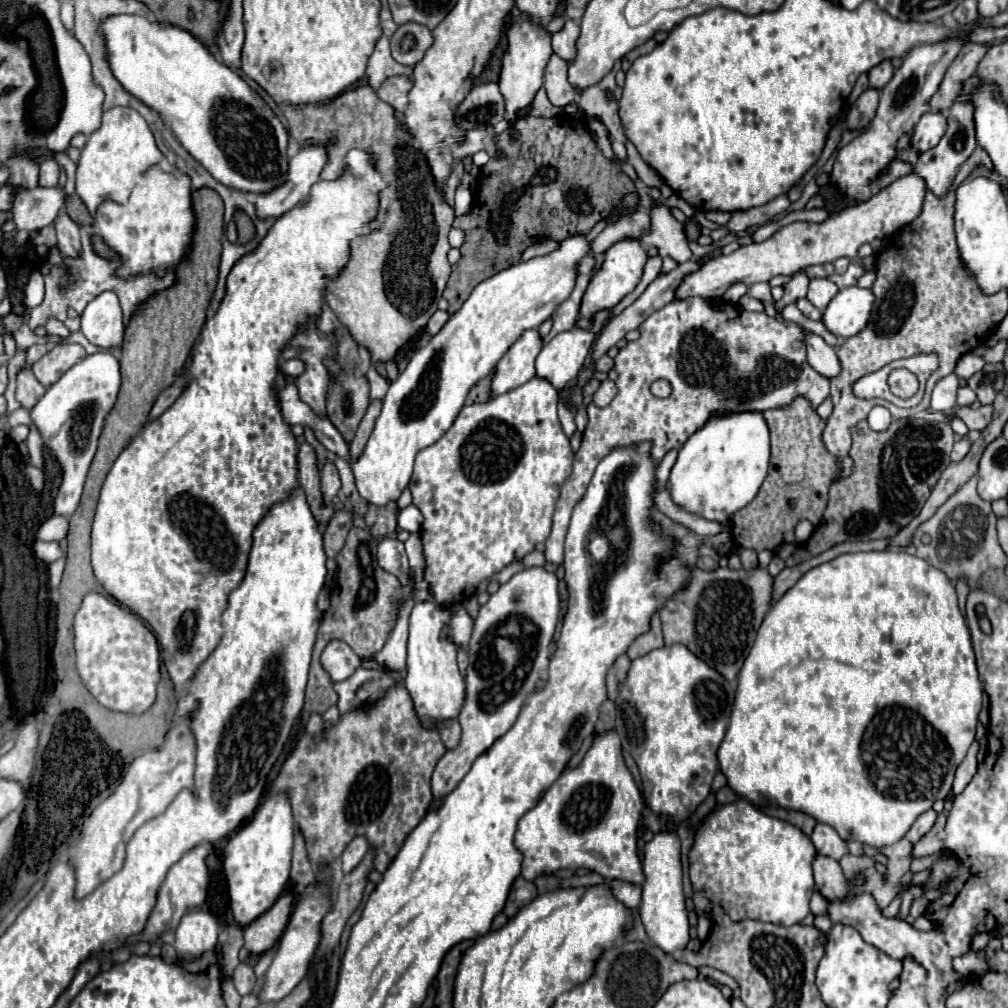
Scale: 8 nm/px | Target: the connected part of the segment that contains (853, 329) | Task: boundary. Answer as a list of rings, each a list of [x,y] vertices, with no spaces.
[[[848,286],[840,290],[824,310],[822,322],[838,338],[850,338],[862,332],[870,320],[874,294],[870,288]]]

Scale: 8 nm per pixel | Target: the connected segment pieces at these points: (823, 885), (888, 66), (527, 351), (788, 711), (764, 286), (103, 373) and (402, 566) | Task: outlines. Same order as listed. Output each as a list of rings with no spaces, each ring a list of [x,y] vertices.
[[[818,854],[814,860],[814,880],[816,888],[828,902],[846,900],[850,894],[840,864],[832,862],[832,858],[824,858],[822,854]]]
[[[884,60],[884,62],[880,62],[878,66],[874,66],[874,68],[868,72],[868,78],[870,78],[870,86],[880,90],[882,86],[886,86],[886,84],[890,82],[892,74],[894,74],[892,62],[890,62],[890,60]]]
[[[528,330],[528,334],[522,334],[520,340],[516,340],[508,354],[498,362],[494,378],[492,378],[492,388],[490,396],[496,398],[508,390],[514,390],[528,382],[536,370],[534,370],[534,360],[536,354],[542,350],[544,342],[538,336],[538,330]]]
[[[904,550],[842,554],[806,572],[766,614],[752,650],[738,674],[736,702],[726,736],[718,748],[720,770],[726,776],[728,786],[754,806],[800,810],[814,816],[818,822],[832,826],[842,840],[854,838],[862,846],[880,852],[884,846],[892,846],[902,840],[922,812],[932,808],[936,800],[950,794],[954,772],[974,742],[982,700],[984,692],[976,670],[970,632],[960,612],[956,590],[946,574]]]
[[[760,282],[760,284],[752,286],[752,288],[748,290],[748,294],[754,296],[754,298],[758,298],[758,300],[762,300],[762,302],[770,302],[770,304],[774,302],[772,296],[770,296],[770,284],[768,284],[768,282]]]
[[[112,352],[88,354],[82,362],[72,366],[56,384],[52,384],[46,394],[38,400],[36,408],[30,412],[34,426],[38,428],[44,446],[56,456],[64,470],[64,478],[54,500],[56,514],[74,514],[82,486],[86,480],[88,466],[94,458],[100,430],[108,410],[116,402],[120,390],[120,364]]]
[[[384,538],[377,545],[376,561],[386,572],[394,574],[398,580],[402,580],[402,576],[408,574],[408,558],[406,552],[402,550],[402,542],[400,540],[392,540],[392,538]]]

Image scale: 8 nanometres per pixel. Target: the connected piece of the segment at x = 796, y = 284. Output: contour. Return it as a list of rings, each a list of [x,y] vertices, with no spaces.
[[[794,274],[792,280],[788,284],[784,284],[784,296],[778,302],[774,302],[776,304],[774,308],[780,312],[780,308],[784,308],[788,304],[794,304],[800,298],[804,298],[806,292],[808,292],[808,282],[810,280],[808,280],[806,274]]]

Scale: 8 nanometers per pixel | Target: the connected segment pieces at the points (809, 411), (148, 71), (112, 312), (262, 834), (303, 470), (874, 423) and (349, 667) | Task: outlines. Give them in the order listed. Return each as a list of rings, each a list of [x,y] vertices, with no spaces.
[[[798,396],[784,408],[766,410],[764,418],[772,436],[770,470],[756,498],[732,516],[732,538],[736,546],[752,548],[756,552],[796,544],[794,524],[800,518],[808,518],[814,526],[818,526],[828,504],[830,486],[834,480],[848,478],[854,472],[854,462],[850,456],[836,458],[826,450],[822,442],[826,420],[816,414],[810,400]]]
[[[110,16],[100,26],[106,36],[106,52],[116,80],[144,104],[152,106],[168,126],[172,126],[178,142],[224,186],[264,194],[280,186],[288,176],[288,142],[290,134],[272,112],[272,108],[262,100],[262,96],[252,90],[240,74],[236,74],[226,64],[218,62],[206,46],[200,46],[192,34],[180,30],[172,24],[150,22],[144,16]]]
[[[102,292],[82,312],[82,334],[98,348],[114,348],[122,344],[124,322],[118,296],[114,292]]]
[[[278,792],[266,798],[250,824],[234,832],[224,846],[224,874],[228,880],[230,908],[240,926],[248,926],[282,896],[290,882],[290,860],[294,846],[294,818],[290,796]]]
[[[308,442],[300,444],[298,450],[298,470],[300,470],[300,484],[304,488],[304,494],[308,498],[312,514],[326,524],[328,518],[332,518],[332,508],[322,506],[322,490],[320,490],[320,470],[316,464],[316,452]]]
[[[874,406],[866,420],[868,420],[870,430],[874,430],[874,432],[888,432],[890,426],[894,424],[892,414],[884,406]]]
[[[332,640],[322,652],[322,666],[330,674],[332,682],[346,680],[356,668],[360,668],[362,658],[342,640]]]

